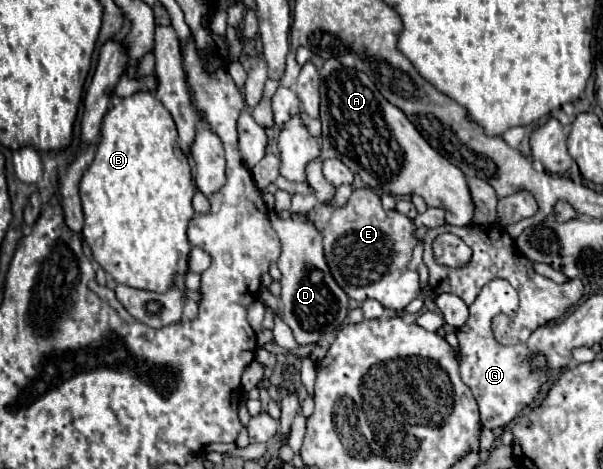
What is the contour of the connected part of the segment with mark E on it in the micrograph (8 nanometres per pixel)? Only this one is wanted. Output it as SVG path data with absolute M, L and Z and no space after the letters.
M371 188L355 190L345 206L317 206L311 218L323 236L329 270L349 298L357 302L375 298L389 310L403 310L421 294L419 274L409 268L417 242L415 222L401 212L383 210Z

